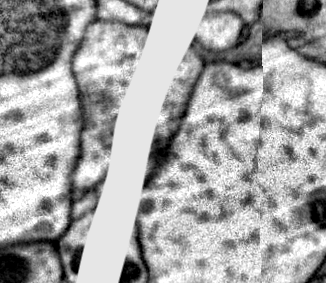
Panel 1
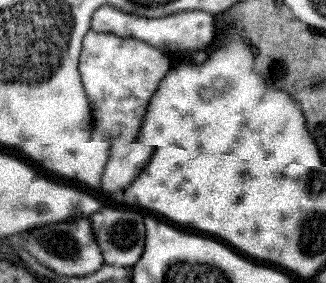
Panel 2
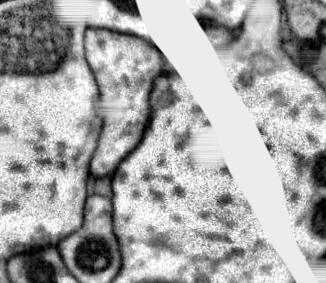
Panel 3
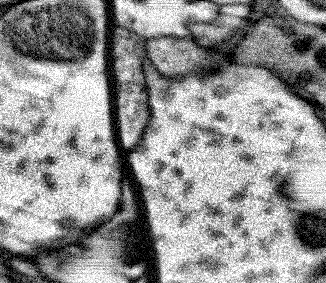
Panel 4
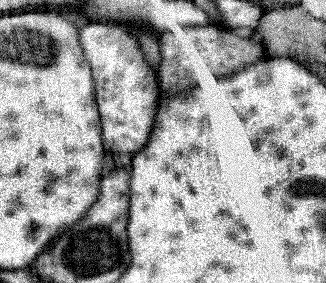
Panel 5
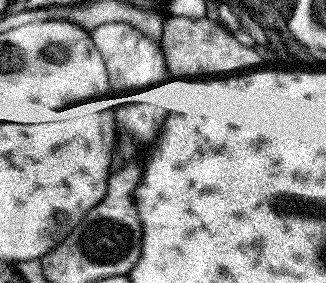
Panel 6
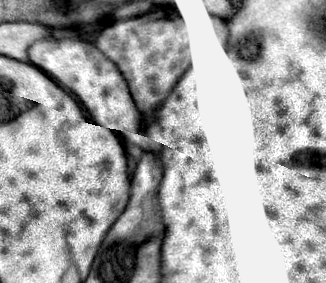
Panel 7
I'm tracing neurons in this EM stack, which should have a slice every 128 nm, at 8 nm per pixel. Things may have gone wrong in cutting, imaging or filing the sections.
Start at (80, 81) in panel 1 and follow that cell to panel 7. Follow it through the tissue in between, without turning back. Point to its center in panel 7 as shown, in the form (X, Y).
(78, 67)

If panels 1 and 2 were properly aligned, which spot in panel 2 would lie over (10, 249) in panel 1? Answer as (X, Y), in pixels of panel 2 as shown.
(47, 220)

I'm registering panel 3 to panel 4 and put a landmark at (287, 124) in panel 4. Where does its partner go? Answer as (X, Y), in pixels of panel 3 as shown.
(312, 114)

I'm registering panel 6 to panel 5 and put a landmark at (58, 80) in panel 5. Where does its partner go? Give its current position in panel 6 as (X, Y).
(76, 78)

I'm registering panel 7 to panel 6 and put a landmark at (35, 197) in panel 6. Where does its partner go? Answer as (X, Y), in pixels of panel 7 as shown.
(60, 240)

